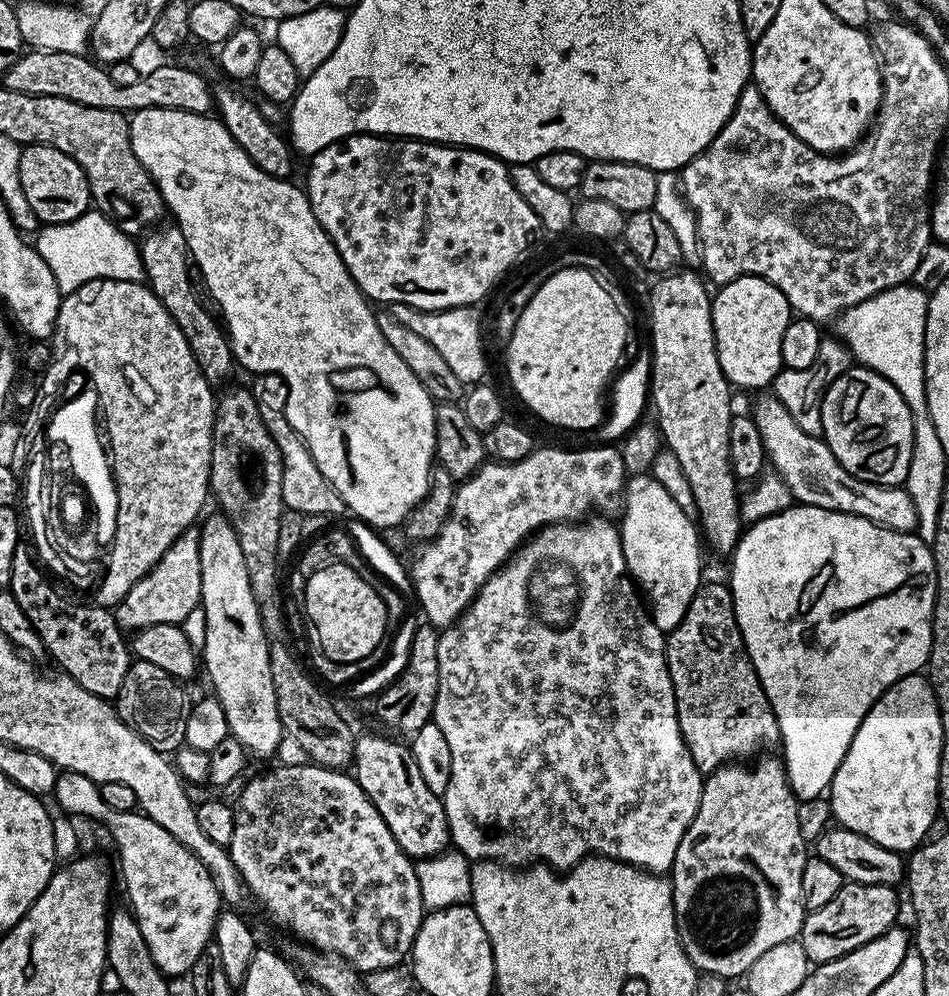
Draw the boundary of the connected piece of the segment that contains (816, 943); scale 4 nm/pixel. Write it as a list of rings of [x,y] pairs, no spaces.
[[[844,883],[838,894],[834,894],[834,898],[826,902],[826,906],[808,912],[804,917],[798,939],[806,950],[809,961],[813,965],[825,964],[886,934],[886,930],[890,930],[897,923],[896,915],[900,912],[900,900],[896,897],[896,891],[891,884]]]

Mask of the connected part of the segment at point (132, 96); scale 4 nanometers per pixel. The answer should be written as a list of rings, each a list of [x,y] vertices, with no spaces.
[[[28,50],[17,56],[2,73],[3,87],[18,94],[34,94],[50,98],[70,98],[82,106],[94,106],[131,114],[147,108],[186,110],[199,116],[207,116],[214,108],[214,88],[200,72],[183,68],[180,64],[160,64],[145,71],[134,86],[118,86],[110,78],[107,67],[101,66],[87,55]]]

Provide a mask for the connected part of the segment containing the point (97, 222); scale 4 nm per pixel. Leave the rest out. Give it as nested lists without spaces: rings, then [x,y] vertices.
[[[89,210],[64,224],[43,225],[36,234],[34,248],[39,259],[50,266],[61,293],[67,294],[82,285],[99,280],[144,280],[144,267],[137,243],[125,235],[109,217],[99,210]]]

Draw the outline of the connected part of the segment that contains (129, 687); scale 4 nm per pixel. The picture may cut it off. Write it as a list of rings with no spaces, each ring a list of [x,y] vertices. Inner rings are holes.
[[[133,659],[114,701],[116,713],[122,722],[126,722],[126,726],[130,726],[130,730],[154,746],[154,750],[165,754],[175,753],[185,743],[186,722],[194,703],[193,697],[188,697],[183,686],[179,679],[161,667],[154,666],[153,662]]]

